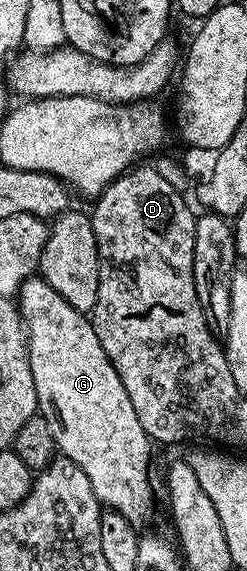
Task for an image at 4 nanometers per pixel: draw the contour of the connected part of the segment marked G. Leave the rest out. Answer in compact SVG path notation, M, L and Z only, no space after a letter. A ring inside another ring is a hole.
M40 277L26 279L19 292L19 306L25 329L29 332L29 360L31 377L35 377L37 406L47 425L51 425L58 452L75 461L75 465L87 473L87 481L91 481L91 489L95 489L95 497L102 508L127 517L132 527L144 528L144 523L151 522L157 511L153 483L149 480L149 462L153 459L155 447L143 425L139 425L139 417L135 417L131 397L127 397L127 389L123 389L115 365L111 365L107 353L103 353L103 345L99 345L90 316L67 305L49 282Z

